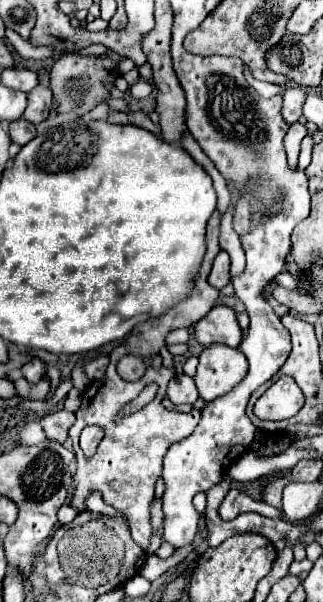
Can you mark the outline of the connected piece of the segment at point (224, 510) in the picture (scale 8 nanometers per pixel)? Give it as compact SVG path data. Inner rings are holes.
M232 488L226 494L224 502L220 504L218 514L222 520L234 520L238 514L244 514L244 512L258 512L260 516L266 516L266 518L282 518L280 510L268 506L266 502L256 502L254 498L244 494L240 488Z

